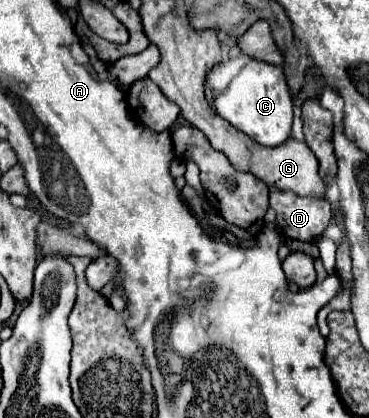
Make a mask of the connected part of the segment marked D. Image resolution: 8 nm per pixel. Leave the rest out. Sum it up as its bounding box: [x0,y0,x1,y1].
[270,191,332,241]

